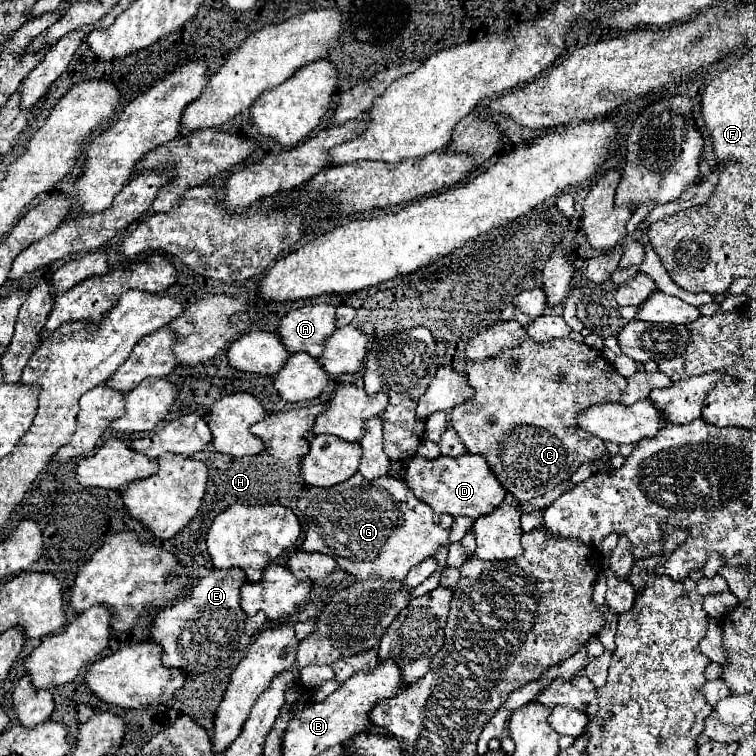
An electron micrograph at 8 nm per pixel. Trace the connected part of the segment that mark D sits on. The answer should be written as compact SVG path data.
M464 453L462 457L438 457L438 459L424 459L412 457L402 461L404 463L404 481L414 491L418 499L428 503L438 515L466 515L466 517L480 517L492 513L504 501L504 487L498 483L490 465L482 455Z

